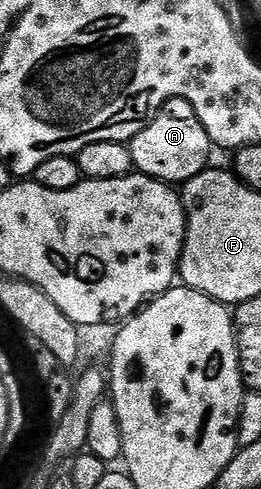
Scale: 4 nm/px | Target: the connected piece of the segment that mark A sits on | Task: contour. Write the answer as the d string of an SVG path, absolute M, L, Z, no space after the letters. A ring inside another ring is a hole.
M175 98L162 107L157 114L134 136L130 143L132 165L139 173L159 182L183 184L209 169L214 153L212 138L206 132L198 112L185 98Z

